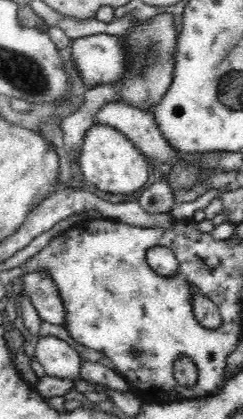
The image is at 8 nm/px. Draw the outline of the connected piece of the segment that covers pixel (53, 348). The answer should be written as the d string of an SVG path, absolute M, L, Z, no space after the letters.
M53 336L38 337L35 355L46 375L61 380L76 380L81 376L83 360L63 340Z

